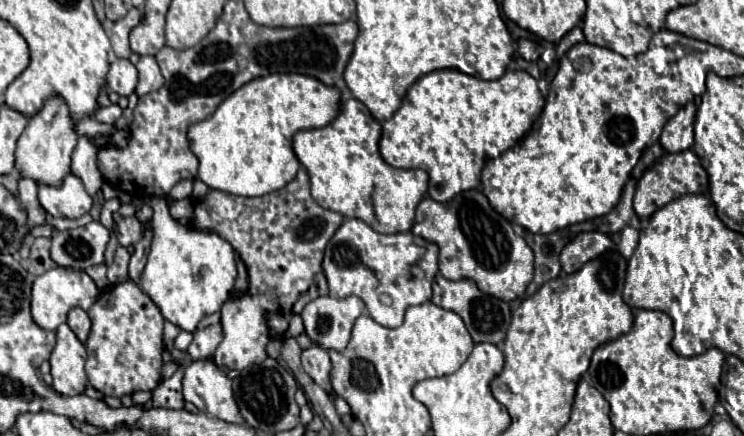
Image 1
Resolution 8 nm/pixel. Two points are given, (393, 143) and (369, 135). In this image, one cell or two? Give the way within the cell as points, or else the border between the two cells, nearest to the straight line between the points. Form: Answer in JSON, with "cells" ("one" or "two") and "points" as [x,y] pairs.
{"cells":"two","points":[[381,123],[382,131],[378,144],[381,157],[391,167],[396,167],[397,169],[422,169],[426,171],[429,174],[427,195]]}

